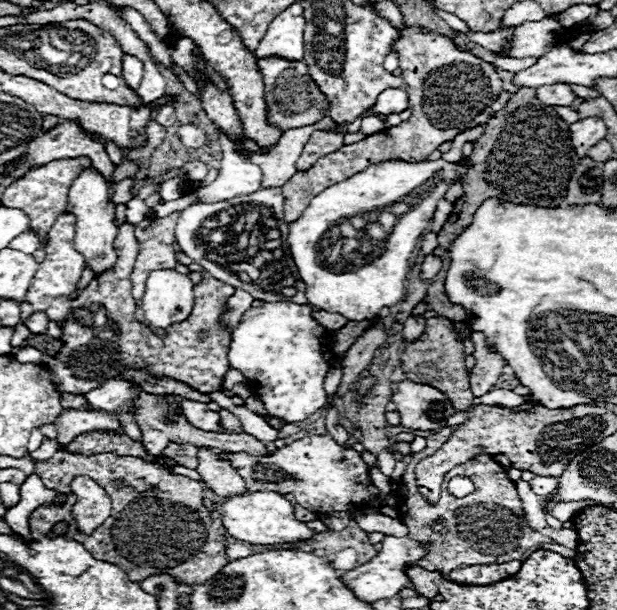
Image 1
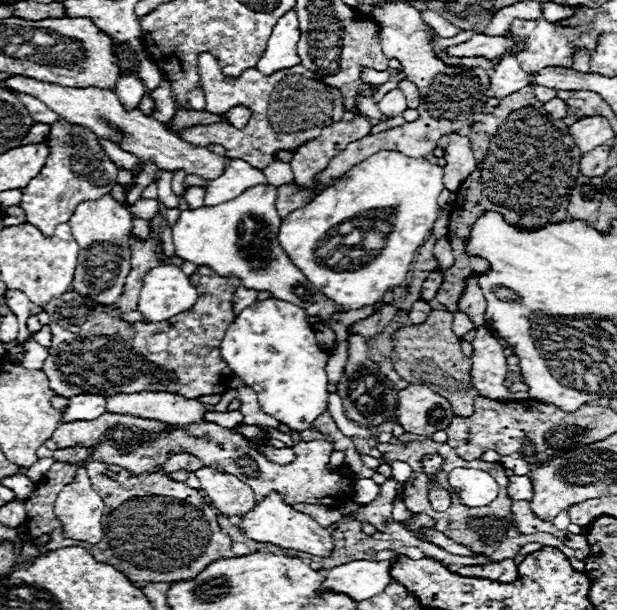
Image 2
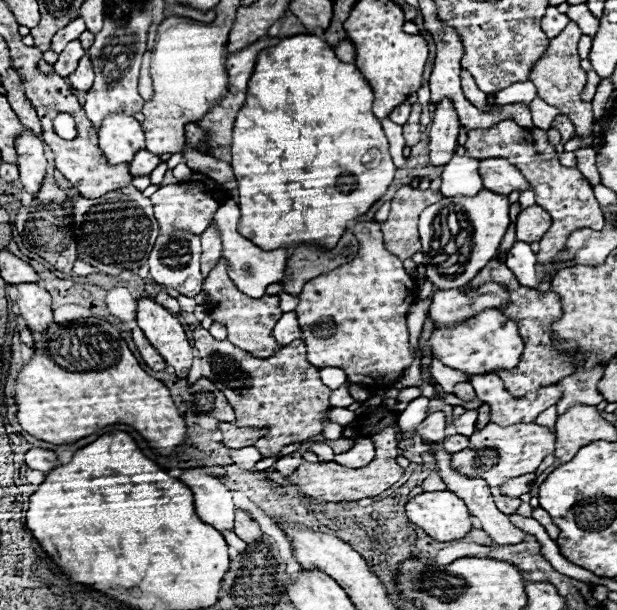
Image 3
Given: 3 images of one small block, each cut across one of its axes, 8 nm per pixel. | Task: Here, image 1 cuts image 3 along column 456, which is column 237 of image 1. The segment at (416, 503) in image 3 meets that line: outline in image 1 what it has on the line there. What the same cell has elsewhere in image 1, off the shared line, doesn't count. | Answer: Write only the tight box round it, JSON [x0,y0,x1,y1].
[220,492,316,546]

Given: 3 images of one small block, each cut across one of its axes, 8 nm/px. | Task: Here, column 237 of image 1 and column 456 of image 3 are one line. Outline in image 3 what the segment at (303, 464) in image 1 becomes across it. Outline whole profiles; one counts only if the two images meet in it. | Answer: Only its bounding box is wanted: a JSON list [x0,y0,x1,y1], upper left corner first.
[452,424,556,514]

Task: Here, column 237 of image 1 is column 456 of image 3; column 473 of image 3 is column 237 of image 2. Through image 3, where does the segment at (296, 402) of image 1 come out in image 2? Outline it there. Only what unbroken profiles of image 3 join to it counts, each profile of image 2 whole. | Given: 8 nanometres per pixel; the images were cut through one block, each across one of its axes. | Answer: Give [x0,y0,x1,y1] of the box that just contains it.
[220,298,330,430]

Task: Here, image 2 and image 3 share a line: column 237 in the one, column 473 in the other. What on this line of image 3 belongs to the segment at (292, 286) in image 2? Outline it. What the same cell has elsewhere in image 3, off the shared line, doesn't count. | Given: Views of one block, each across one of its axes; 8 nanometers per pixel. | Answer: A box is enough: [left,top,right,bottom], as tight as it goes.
[420,190,510,290]

